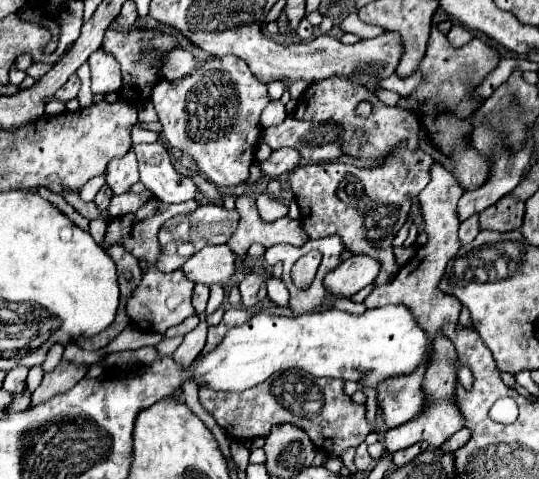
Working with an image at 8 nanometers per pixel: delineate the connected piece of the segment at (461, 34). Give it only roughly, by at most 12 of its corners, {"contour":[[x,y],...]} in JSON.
{"contour":[[461,25],[447,33],[449,43],[469,43],[471,35]]}

